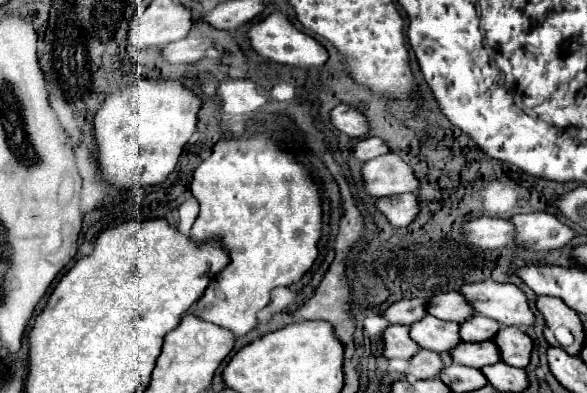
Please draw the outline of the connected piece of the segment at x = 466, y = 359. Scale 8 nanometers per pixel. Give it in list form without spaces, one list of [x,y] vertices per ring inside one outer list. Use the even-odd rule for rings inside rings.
[[[484,340],[480,344],[460,342],[460,344],[456,344],[456,348],[450,350],[450,358],[452,358],[452,362],[462,364],[462,366],[482,368],[486,364],[500,362],[500,352],[492,340]]]

